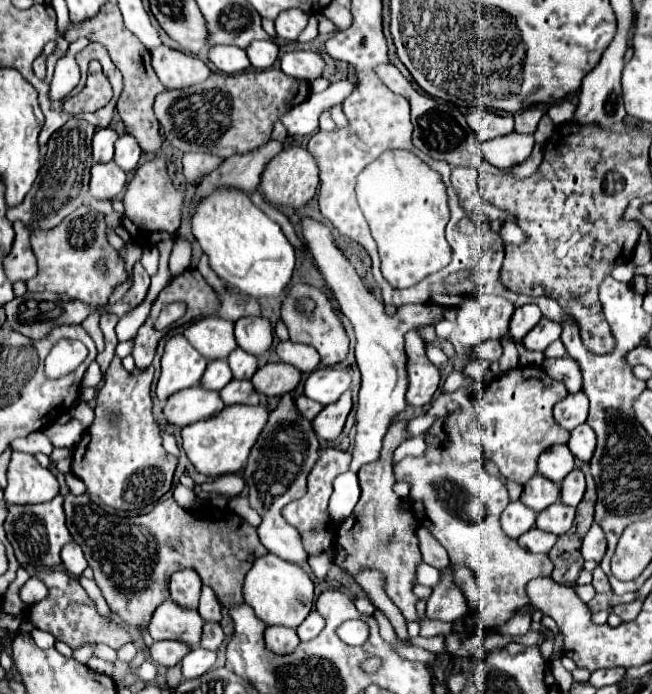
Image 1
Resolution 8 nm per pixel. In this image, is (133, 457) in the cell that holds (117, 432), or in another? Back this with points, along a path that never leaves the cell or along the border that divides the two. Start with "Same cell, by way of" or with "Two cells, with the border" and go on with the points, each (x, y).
Same cell, by way of (132, 442)

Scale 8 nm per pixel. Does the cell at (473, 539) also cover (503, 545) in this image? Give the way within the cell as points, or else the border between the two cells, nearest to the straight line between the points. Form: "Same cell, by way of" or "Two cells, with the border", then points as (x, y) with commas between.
Same cell, by way of (488, 546)

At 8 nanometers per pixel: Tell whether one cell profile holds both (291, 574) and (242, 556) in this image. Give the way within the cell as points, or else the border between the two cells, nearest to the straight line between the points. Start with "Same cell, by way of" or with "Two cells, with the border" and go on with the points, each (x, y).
Two cells, with the border (245, 602), (242, 593), (244, 579), (252, 568), (254, 561), (269, 552)

